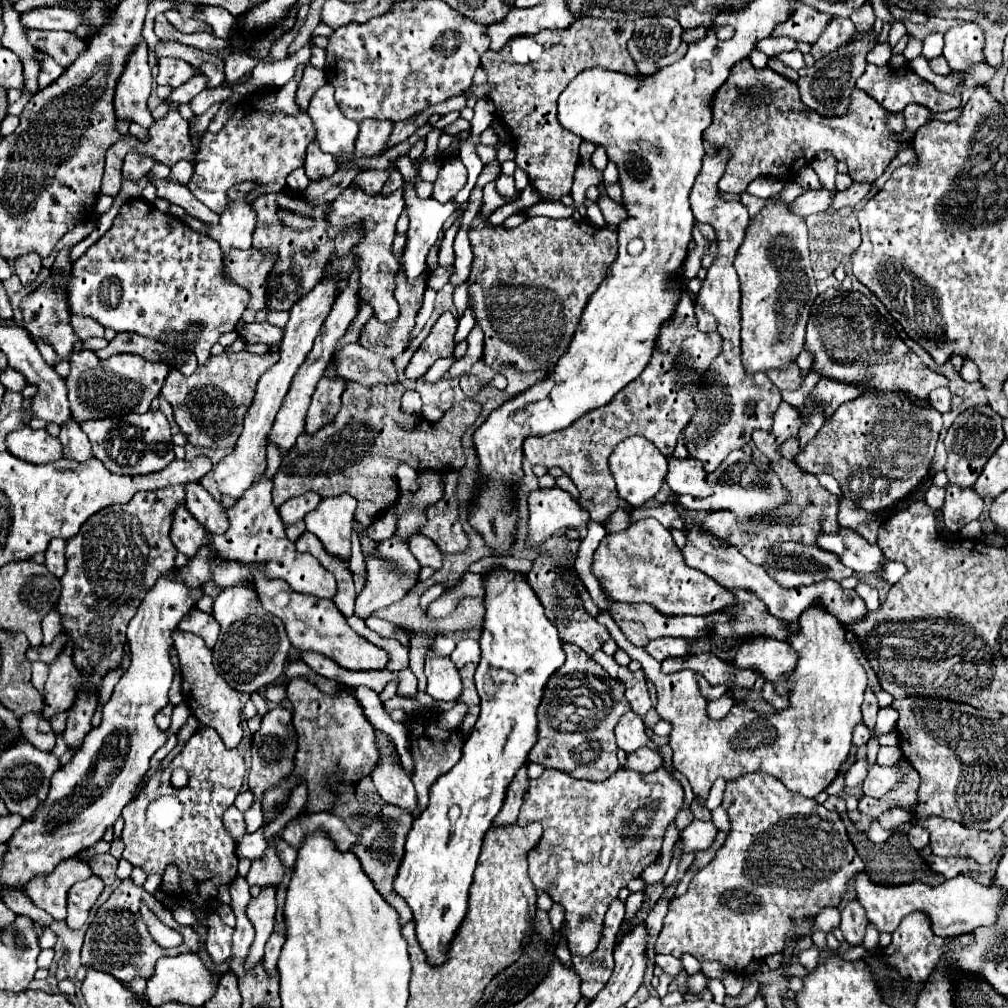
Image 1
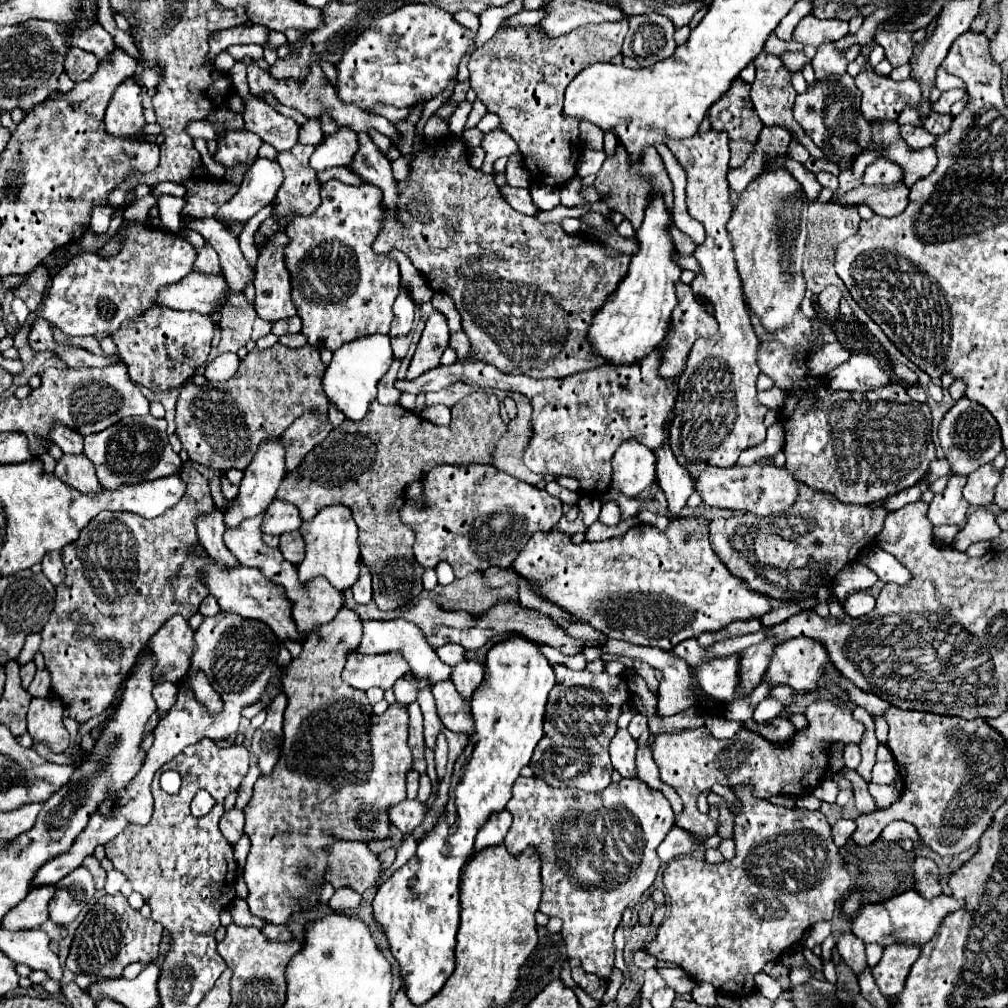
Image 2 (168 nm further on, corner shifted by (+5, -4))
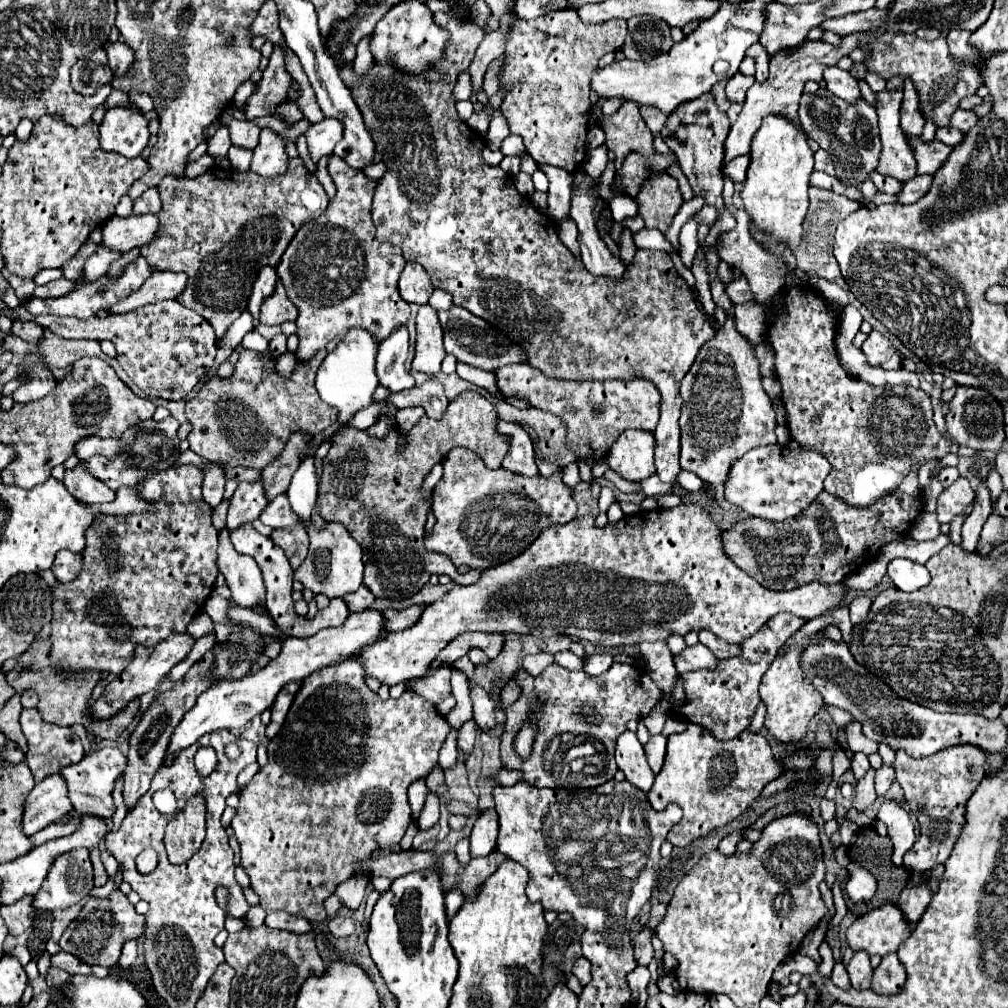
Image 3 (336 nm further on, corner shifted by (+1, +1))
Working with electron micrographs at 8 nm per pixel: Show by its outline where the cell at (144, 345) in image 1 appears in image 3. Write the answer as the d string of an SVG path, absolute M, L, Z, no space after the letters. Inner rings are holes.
M13 322L11 324L11 334L13 336L19 336L27 342L37 342L43 334L43 328L37 326L35 322Z

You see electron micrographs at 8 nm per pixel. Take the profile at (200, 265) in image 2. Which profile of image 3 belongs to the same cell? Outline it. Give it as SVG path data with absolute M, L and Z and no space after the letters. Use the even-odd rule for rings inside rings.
M289 158L289 168L283 178L265 178L250 170L237 172L233 168L211 168L197 178L179 180L175 176L165 176L157 190L163 202L163 210L159 214L159 236L141 246L141 256L147 258L151 270L187 274L187 286L183 294L179 294L177 302L207 318L207 322L215 328L217 338L221 338L231 322L247 308L255 274L259 274L263 266L275 268L297 230L303 228L303 222L319 218L329 202L323 186L313 174L309 174L301 158Z

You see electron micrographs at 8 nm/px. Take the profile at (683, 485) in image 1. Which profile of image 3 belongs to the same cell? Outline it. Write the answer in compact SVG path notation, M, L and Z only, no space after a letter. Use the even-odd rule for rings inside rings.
M779 444L761 446L749 450L731 466L729 480L725 482L725 498L743 508L749 516L777 522L799 516L819 496L829 472L831 464L817 450L789 450Z

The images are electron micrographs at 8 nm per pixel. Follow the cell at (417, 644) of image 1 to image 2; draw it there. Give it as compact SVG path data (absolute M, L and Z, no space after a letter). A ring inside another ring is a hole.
M417 701L407 705L409 713L409 747L413 751L413 769L419 773L425 773L425 743L423 743L423 713Z

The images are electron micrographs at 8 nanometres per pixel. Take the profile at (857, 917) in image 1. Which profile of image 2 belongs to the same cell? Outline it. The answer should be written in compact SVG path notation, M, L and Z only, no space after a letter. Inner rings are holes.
M851 931L839 933L837 937L837 951L843 957L843 961L855 971L861 973L867 967L867 959L865 959L865 943L861 939L855 939L855 935L851 935Z

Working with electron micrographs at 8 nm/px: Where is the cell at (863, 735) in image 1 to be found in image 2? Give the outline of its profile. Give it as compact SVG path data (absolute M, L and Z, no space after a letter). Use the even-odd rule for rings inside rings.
M851 743L851 745L845 745L845 765L849 769L857 769L861 761L861 753L859 753L859 745L857 743Z

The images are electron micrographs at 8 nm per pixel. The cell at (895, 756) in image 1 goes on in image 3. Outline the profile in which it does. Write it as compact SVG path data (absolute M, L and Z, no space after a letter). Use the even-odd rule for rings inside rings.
M883 766L883 768L879 768L877 774L875 774L875 792L877 792L877 796L885 796L887 790L891 788L893 780L895 780L895 770L893 770L893 766Z

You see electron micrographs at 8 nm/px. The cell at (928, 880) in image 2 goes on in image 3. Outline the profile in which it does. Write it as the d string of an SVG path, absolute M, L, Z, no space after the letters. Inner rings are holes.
M921 884L921 886L917 886L917 888L907 886L907 888L899 894L897 906L901 908L905 920L907 920L911 926L915 926L915 922L917 922L917 920L921 918L921 914L925 912L925 908L927 908L929 902L931 902L931 896L933 896L933 894L931 894L931 890L929 890L927 884Z

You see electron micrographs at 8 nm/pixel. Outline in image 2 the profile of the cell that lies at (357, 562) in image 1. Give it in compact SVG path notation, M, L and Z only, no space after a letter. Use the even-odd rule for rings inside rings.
M361 563L361 573L359 573L359 579L355 581L355 585L351 587L353 589L353 599L357 603L369 603L373 599L373 591L371 591L371 573L369 569Z

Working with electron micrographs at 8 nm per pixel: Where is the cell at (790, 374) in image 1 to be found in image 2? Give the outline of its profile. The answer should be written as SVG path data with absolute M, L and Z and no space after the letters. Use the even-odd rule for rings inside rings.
M763 341L757 355L761 373L771 377L775 387L789 395L779 413L779 423L785 429L783 453L787 455L787 471L795 471L803 483L833 493L839 501L853 505L881 503L889 495L915 485L927 473L929 463L935 459L935 447L931 441L931 409L925 403L913 401L899 383L889 383L867 393L831 391L825 379L811 377L805 365L791 365L791 359L793 349L787 349L779 341Z

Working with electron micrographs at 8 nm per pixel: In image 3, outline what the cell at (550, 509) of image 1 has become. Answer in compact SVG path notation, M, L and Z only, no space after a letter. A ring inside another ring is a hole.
M453 448L449 456L445 458L445 470L439 484L433 488L433 516L435 526L429 536L425 536L425 548L433 552L441 552L451 558L451 562L459 566L469 566L477 570L485 570L497 564L503 564L511 560L513 556L519 556L535 538L541 534L543 528L553 524L567 524L577 514L575 500L571 496L571 488L563 484L561 470L553 476L521 476L515 472L509 472L505 468L489 470L483 460L467 450L467 448Z

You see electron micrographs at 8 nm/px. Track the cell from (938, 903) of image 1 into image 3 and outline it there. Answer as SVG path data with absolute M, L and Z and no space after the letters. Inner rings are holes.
M883 904L859 916L847 930L847 942L853 952L865 950L869 956L885 956L895 952L897 946L911 934L897 904Z

